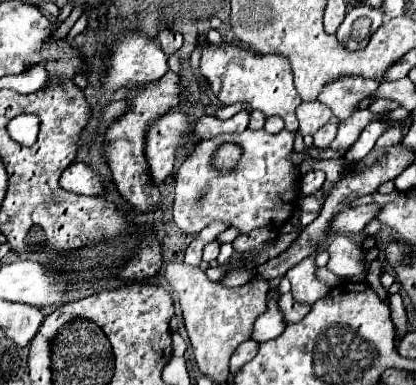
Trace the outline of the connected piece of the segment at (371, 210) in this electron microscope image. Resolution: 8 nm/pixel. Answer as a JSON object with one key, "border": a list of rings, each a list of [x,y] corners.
{"border":[[[379,203],[371,205],[359,205],[343,209],[341,215],[337,215],[331,223],[331,231],[337,233],[361,233],[365,225],[369,225],[373,219],[377,219],[377,211],[381,211]]]}

